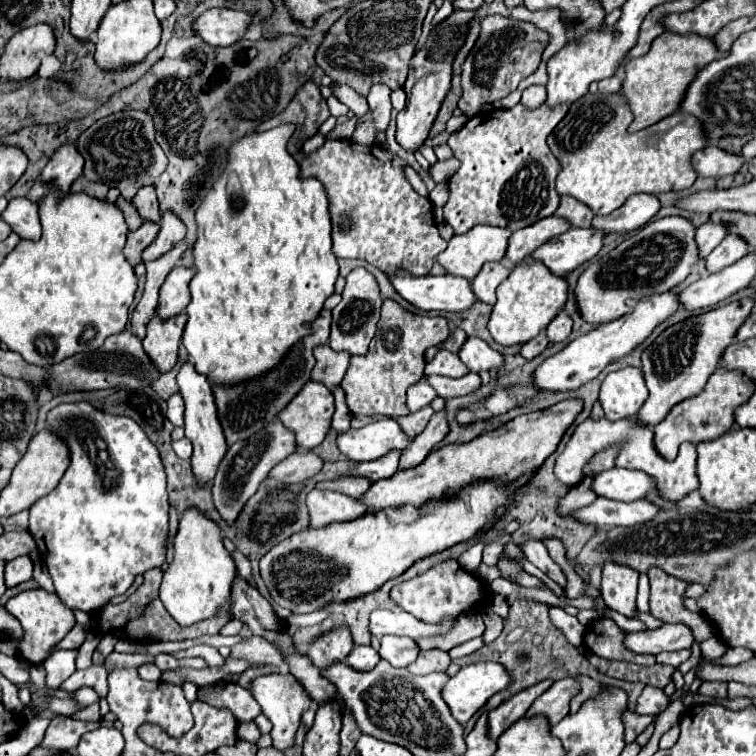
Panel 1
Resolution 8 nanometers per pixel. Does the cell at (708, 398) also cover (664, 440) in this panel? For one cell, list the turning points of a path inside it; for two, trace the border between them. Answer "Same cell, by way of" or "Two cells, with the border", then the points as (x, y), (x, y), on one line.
Same cell, by way of (684, 423)

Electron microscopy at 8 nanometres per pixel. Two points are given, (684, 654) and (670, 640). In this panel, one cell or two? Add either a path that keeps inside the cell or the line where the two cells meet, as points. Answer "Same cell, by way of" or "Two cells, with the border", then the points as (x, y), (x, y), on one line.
Two cells, with the border (656, 656), (662, 652), (673, 652), (680, 651), (681, 649), (691, 648)

